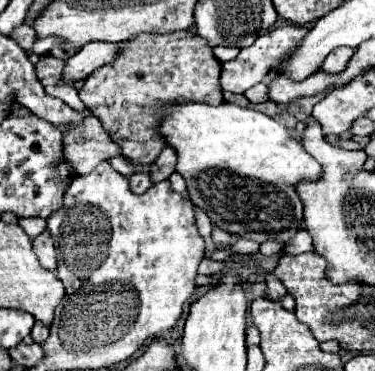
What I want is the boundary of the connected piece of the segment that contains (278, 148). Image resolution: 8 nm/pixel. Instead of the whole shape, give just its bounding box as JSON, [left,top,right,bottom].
[159,102,321,242]

